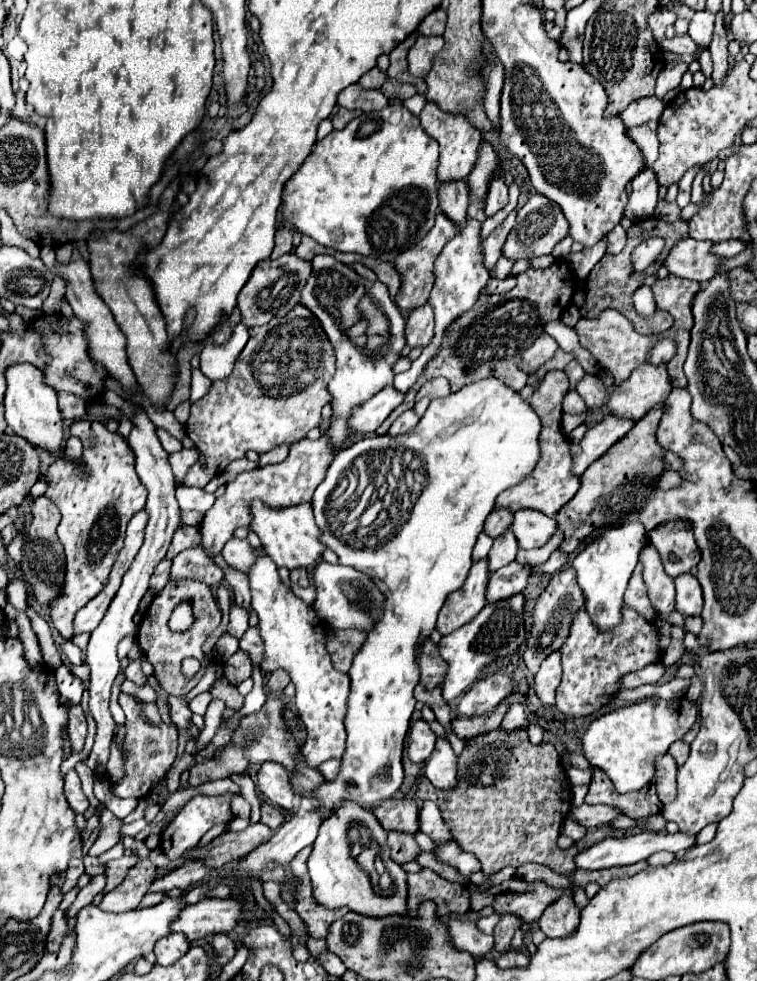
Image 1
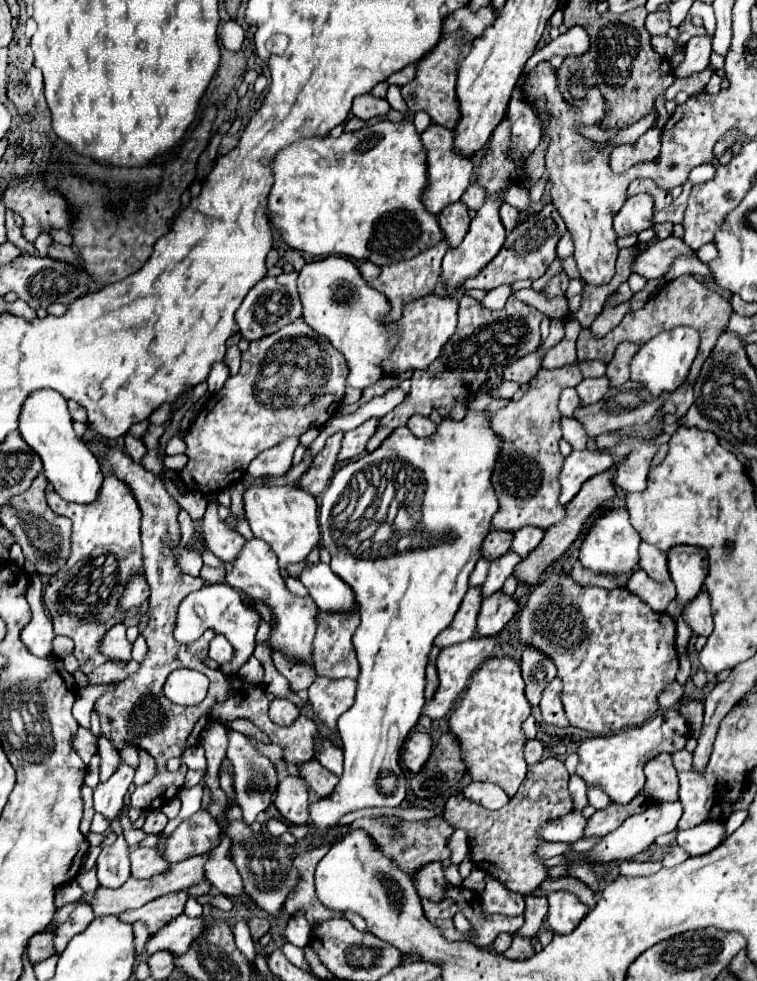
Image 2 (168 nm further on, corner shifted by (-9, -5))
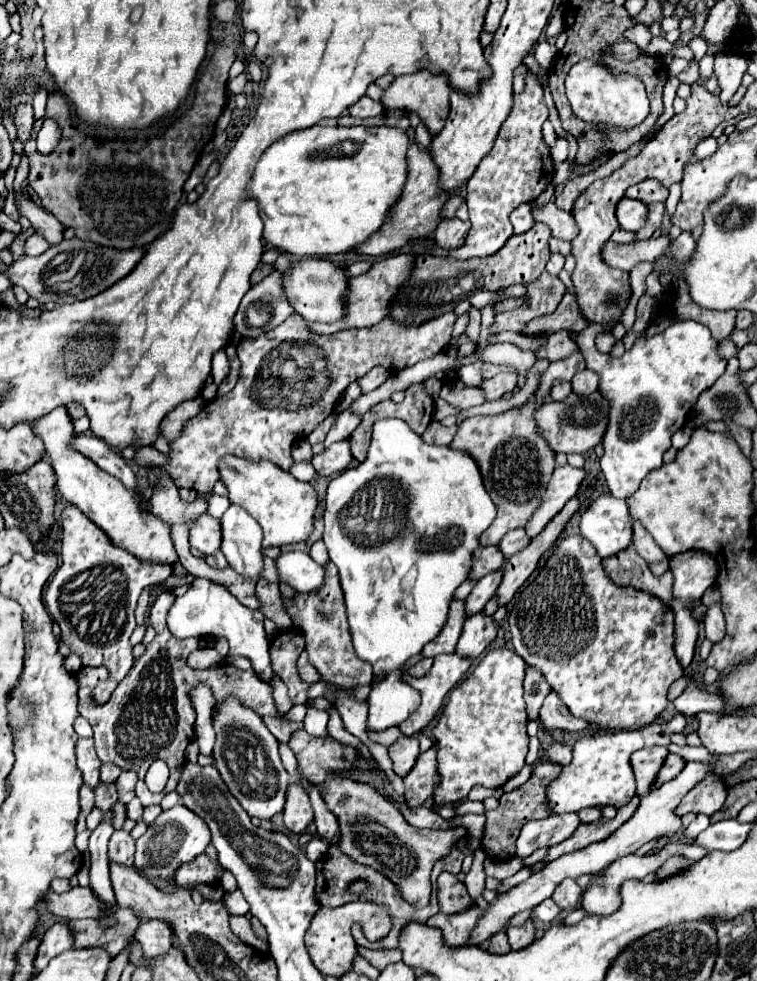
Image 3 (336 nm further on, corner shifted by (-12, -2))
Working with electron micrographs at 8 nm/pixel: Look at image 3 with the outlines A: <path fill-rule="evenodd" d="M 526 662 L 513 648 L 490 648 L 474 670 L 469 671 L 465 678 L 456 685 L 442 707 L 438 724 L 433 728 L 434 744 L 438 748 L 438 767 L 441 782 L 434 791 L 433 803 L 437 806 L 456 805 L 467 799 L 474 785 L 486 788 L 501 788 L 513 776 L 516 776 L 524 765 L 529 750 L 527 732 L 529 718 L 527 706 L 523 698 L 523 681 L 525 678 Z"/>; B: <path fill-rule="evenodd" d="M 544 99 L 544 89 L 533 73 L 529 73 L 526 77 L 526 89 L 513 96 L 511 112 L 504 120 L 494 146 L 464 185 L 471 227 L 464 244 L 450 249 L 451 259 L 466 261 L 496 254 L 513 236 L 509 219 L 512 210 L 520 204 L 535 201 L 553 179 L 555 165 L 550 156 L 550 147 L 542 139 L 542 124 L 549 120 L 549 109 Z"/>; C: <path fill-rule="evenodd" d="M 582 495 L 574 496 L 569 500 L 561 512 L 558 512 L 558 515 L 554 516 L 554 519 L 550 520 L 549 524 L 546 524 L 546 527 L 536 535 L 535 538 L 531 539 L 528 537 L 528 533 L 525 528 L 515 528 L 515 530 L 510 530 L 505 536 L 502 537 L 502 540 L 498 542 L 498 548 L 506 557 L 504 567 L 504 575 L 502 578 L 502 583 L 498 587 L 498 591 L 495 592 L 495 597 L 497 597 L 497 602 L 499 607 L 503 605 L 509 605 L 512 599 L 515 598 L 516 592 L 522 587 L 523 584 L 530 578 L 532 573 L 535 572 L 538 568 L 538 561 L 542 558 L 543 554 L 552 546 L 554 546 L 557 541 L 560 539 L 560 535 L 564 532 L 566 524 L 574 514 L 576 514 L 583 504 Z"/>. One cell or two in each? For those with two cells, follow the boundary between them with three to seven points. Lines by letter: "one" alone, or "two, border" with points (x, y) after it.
A: one
B: one
C: two, border (531, 539), (516, 554), (506, 558)

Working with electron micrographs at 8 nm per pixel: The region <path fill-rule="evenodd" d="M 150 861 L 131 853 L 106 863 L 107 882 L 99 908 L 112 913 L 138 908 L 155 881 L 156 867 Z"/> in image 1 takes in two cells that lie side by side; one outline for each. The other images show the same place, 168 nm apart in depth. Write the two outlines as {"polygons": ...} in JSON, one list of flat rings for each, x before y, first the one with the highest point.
{"polygons":[[[126,854,118,860,111,860,106,863,106,878,107,882,104,887,104,894,114,890,118,884,126,878,129,870,133,869,138,863,138,857,131,854]],[[148,857,138,859,137,865,129,870,126,878,114,890,104,894,99,908,112,913,138,908,155,881,156,867,150,861]]]}

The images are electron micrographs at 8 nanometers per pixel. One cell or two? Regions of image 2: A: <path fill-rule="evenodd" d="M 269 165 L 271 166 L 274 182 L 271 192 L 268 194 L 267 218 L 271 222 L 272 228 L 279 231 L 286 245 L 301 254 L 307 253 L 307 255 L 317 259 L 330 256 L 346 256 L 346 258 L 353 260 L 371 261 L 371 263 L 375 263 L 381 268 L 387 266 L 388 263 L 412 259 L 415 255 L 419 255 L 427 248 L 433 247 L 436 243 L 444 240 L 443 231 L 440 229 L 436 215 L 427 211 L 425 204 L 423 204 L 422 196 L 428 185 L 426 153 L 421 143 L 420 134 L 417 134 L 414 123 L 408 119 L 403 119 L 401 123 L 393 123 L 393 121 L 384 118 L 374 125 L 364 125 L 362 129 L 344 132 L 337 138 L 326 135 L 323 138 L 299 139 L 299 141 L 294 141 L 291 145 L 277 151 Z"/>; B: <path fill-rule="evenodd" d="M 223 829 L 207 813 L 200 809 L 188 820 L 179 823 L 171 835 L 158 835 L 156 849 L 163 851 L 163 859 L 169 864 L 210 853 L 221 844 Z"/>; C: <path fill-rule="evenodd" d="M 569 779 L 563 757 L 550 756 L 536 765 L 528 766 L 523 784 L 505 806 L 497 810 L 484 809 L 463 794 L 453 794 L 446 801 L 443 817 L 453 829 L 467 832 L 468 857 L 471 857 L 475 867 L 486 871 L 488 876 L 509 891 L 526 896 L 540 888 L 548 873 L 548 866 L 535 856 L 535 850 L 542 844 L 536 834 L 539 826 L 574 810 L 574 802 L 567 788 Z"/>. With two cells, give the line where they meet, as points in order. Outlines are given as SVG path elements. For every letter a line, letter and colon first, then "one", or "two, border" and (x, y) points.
A: one
B: one
C: one

